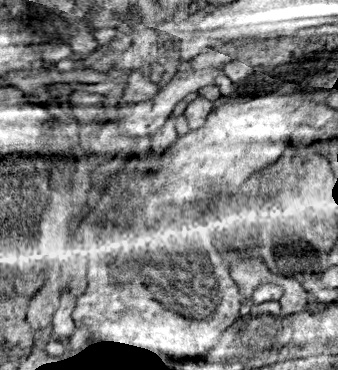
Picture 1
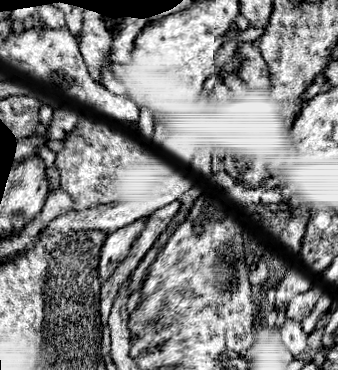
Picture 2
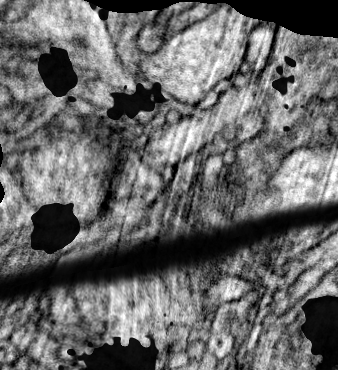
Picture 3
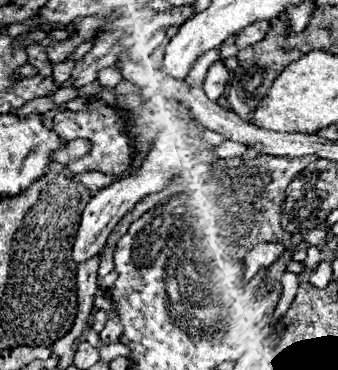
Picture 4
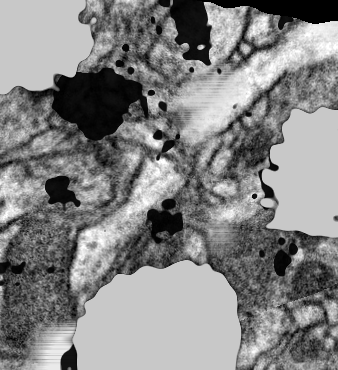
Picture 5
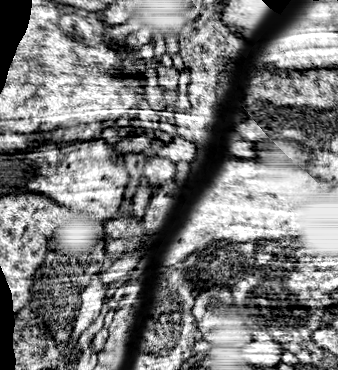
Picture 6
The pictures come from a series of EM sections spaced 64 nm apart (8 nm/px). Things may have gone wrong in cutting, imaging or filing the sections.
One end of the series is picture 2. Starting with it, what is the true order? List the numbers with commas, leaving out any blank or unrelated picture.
2, 3, 4, 5, 1, 6

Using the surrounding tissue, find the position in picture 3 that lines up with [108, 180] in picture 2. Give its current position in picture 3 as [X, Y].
[68, 194]

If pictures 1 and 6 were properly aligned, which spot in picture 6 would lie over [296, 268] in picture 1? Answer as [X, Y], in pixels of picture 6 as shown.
[275, 322]

